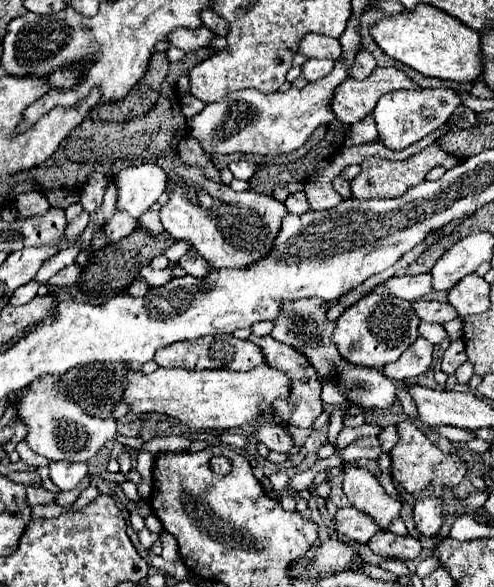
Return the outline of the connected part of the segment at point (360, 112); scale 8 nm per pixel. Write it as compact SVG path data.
M375 68L365 80L343 80L331 98L331 112L345 124L355 124L373 112L379 96L399 90L417 88L411 78L397 68Z

